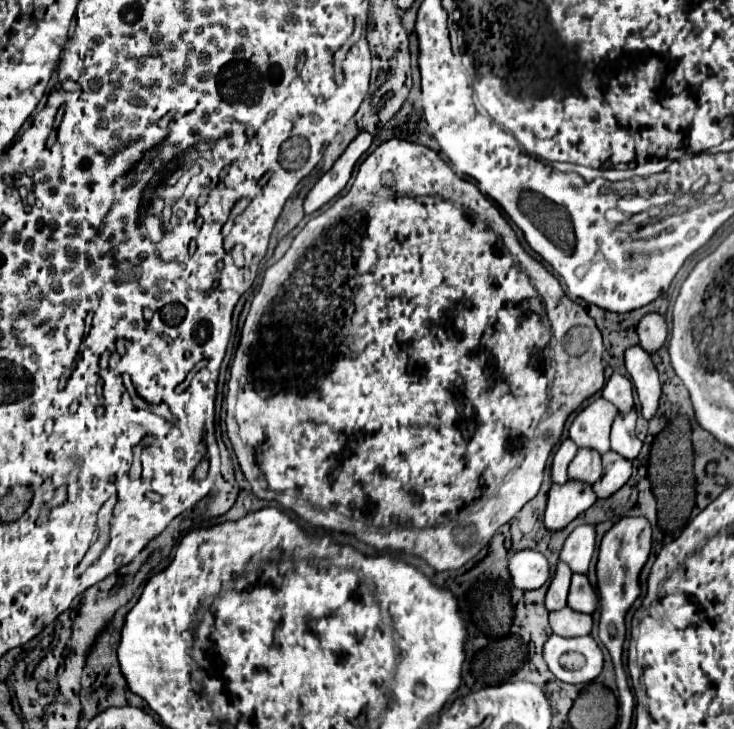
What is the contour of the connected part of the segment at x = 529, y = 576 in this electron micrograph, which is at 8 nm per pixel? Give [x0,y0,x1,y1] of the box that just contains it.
[507,548,549,590]

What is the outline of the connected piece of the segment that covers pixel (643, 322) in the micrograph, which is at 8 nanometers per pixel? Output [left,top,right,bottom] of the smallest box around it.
[637,312,667,352]

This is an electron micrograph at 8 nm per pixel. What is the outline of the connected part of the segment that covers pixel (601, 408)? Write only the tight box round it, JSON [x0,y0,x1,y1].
[569,396,617,454]

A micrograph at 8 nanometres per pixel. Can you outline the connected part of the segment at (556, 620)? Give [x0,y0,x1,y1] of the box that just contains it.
[549,606,591,636]

